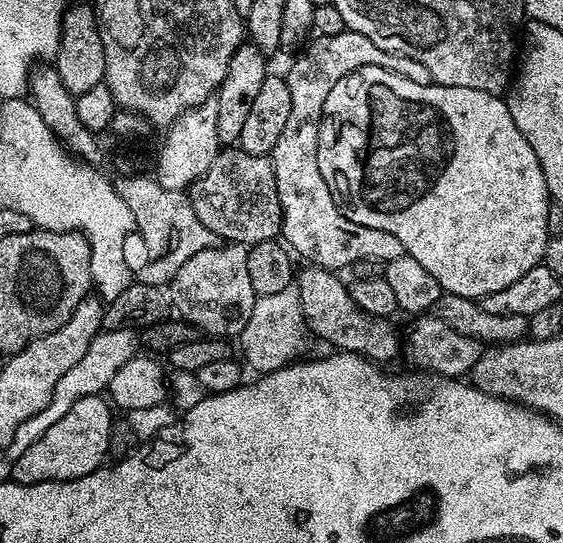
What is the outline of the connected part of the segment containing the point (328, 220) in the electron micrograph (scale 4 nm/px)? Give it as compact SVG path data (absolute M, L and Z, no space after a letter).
M348 31L330 37L317 37L310 40L301 51L287 72L291 87L291 115L271 154L275 185L278 187L279 203L282 204L280 236L284 244L298 258L301 256L305 263L330 271L342 271L356 261L384 263L395 259L403 252L395 235L387 235L387 231L375 231L375 227L351 223L351 219L343 216L333 201L327 183L323 183L323 175L319 175L319 123L323 115L323 103L327 103L331 87L335 87L339 79L359 67L383 67L383 71L403 75L411 79L411 83L424 85L434 84L431 71L427 71L427 67L415 59L407 59L403 55L383 51L383 47L375 47L367 35Z

